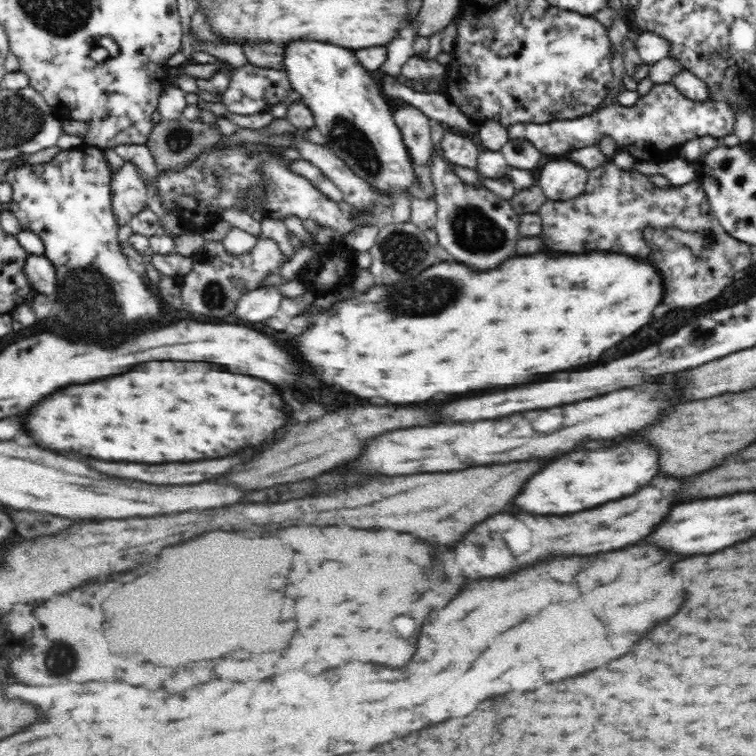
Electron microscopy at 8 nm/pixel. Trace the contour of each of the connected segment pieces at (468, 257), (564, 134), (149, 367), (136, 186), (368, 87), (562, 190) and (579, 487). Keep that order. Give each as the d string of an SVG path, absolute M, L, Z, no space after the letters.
M435 150L430 156L430 178L438 206L435 224L437 242L448 251L451 258L470 264L474 270L492 270L504 260L520 256L516 252L516 244L520 240L519 215L512 209L508 199L498 197L484 185L464 183L444 157L437 156Z
M674 83L655 84L652 90L639 98L638 102L633 106L623 106L614 102L614 104L598 109L590 116L582 116L582 118L574 118L570 120L558 120L546 122L544 124L536 123L516 123L507 126L508 136L510 139L523 138L531 142L540 153L546 156L562 155L570 153L572 150L586 148L586 146L598 145L600 139L604 135L611 136L618 147L627 152L636 161L650 161L653 163L663 163L679 156L681 146L699 136L712 135L721 141L724 136L733 134L736 120L736 113L724 100L710 100L697 102L683 96Z
M144 362L126 374L64 386L24 414L26 432L50 450L76 452L108 462L144 464L222 458L238 448L264 444L284 424L288 424L284 404L268 382L222 372L208 362Z
M128 161L121 169L113 172L110 200L120 227L129 225L132 216L146 209L147 181L142 179L138 171L136 165Z
M290 41L284 47L283 68L290 85L298 99L306 105L314 116L315 126L326 137L328 149L342 159L355 175L372 187L386 193L410 193L410 188L417 183L413 164L408 149L402 142L402 133L393 118L390 102L382 95L378 82L368 74L368 69L361 65L355 51L318 41Z
M566 159L544 164L538 182L550 200L570 200L584 192L586 180L588 170Z
M628 440L616 448L580 450L570 452L556 462L550 462L544 470L534 474L522 492L514 498L514 504L534 514L574 514L580 510L596 508L600 504L620 500L648 486L658 472L658 456L654 448L644 442Z

